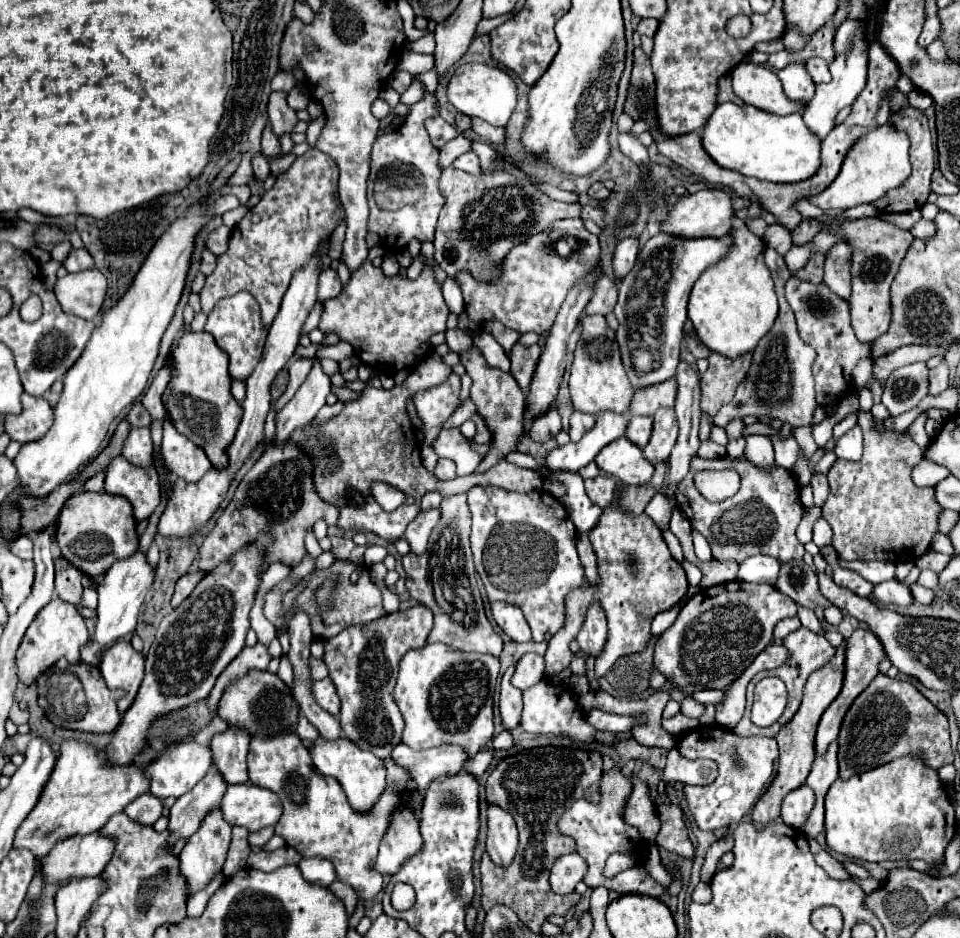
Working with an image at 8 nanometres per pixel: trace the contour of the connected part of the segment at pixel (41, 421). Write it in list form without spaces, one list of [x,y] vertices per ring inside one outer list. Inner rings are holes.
[[[22,393],[24,411],[20,415],[6,415],[6,433],[12,441],[30,443],[46,435],[54,423],[54,411],[44,397]]]

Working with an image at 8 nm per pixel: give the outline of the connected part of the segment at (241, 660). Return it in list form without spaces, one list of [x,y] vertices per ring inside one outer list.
[[[256,643],[254,647],[244,647],[244,649],[240,651],[240,655],[226,667],[226,671],[222,671],[222,675],[218,677],[212,693],[208,695],[208,707],[210,707],[210,711],[216,709],[216,705],[218,705],[220,697],[222,697],[224,689],[226,689],[232,681],[240,679],[240,677],[246,675],[250,669],[262,669],[262,671],[266,671],[268,663],[270,663],[270,655],[268,655],[268,647],[266,647],[266,645]]]

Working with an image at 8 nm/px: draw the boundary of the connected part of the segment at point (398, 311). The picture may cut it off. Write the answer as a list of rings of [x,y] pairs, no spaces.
[[[366,259],[350,273],[350,281],[338,299],[324,303],[318,329],[322,333],[336,333],[342,341],[348,341],[356,357],[376,371],[400,371],[404,367],[416,367],[422,361],[418,357],[420,347],[428,345],[434,333],[446,329],[446,317],[448,307],[430,267],[424,267],[422,275],[410,281],[400,275],[386,277],[380,267],[374,267]]]

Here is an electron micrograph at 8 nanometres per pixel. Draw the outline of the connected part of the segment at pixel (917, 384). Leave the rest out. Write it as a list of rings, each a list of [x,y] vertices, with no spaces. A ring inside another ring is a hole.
[[[925,362],[898,367],[884,383],[882,403],[890,413],[914,409],[928,395],[929,369]]]

